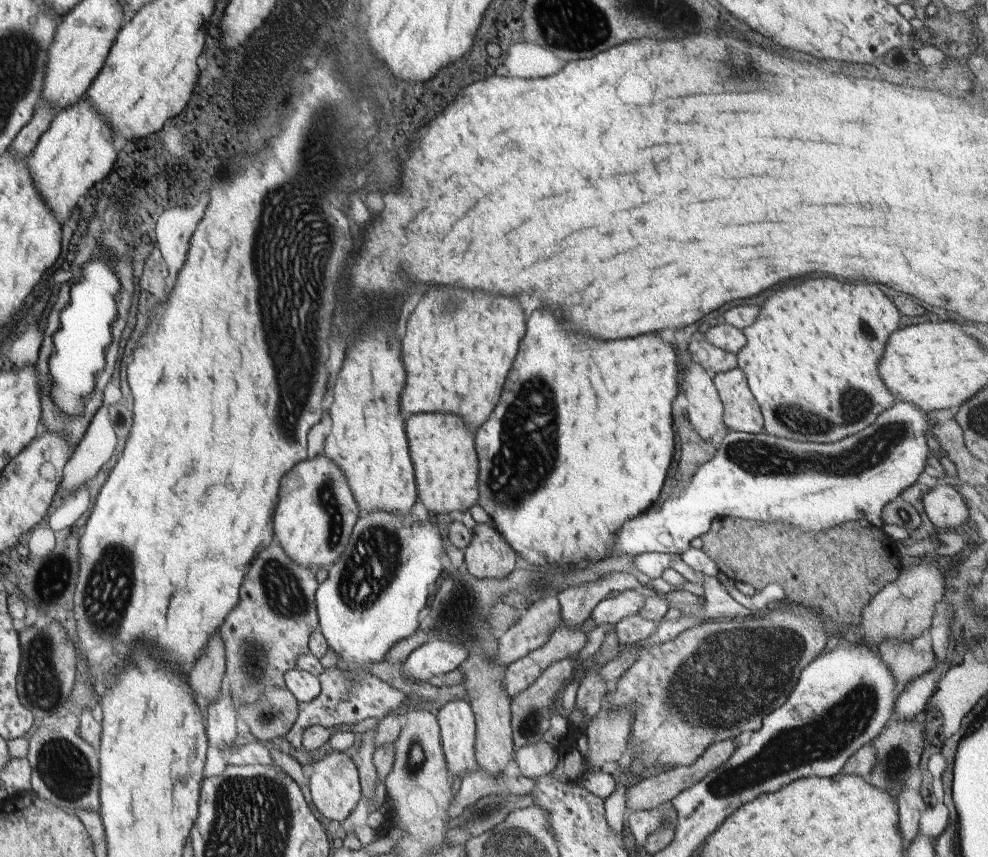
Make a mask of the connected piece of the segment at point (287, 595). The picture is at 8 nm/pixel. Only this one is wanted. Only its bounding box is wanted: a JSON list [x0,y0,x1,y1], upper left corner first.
[219,537,319,709]

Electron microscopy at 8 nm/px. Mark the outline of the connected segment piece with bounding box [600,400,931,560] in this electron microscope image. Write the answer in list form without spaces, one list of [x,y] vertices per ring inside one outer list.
[[[897,400],[894,406],[882,412],[871,426],[836,444],[796,442],[770,436],[765,431],[754,434],[730,431],[721,441],[714,458],[704,462],[698,472],[694,472],[690,486],[682,490],[681,496],[671,496],[658,510],[648,508],[636,518],[624,522],[612,544],[612,550],[600,560],[610,556],[636,557],[651,551],[682,555],[691,541],[708,533],[712,522],[719,517],[784,522],[787,526],[791,525],[796,532],[804,533],[824,532],[844,522],[861,519],[882,529],[884,524],[881,513],[884,506],[913,486],[925,470],[928,456],[931,454],[927,444],[928,430],[931,430],[931,427],[926,412],[914,404]]]

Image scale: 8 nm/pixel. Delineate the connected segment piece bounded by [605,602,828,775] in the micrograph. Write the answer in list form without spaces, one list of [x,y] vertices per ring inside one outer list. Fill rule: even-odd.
[[[781,602],[769,608],[764,616],[755,617],[750,615],[749,617],[704,621],[700,626],[694,626],[689,630],[684,630],[680,636],[674,640],[664,642],[664,644],[660,646],[652,645],[648,646],[648,648],[640,648],[640,650],[638,650],[638,660],[628,665],[629,667],[626,669],[626,672],[621,675],[618,684],[616,684],[616,690],[614,690],[612,694],[608,693],[605,695],[610,710],[620,710],[620,708],[632,708],[632,710],[634,710],[634,720],[632,720],[632,730],[630,730],[629,737],[629,742],[632,743],[632,750],[634,750],[633,775],[640,774],[645,766],[691,766],[702,754],[705,754],[706,750],[712,744],[718,744],[718,742],[728,739],[733,740],[739,736],[744,729],[750,731],[759,730],[763,723],[762,719],[786,703],[789,694],[792,693],[792,690],[796,687],[800,679],[802,670],[823,653],[828,641],[823,624],[824,620],[818,615],[818,607],[815,607],[813,610],[808,610],[808,608],[801,603],[790,604],[789,602]]]

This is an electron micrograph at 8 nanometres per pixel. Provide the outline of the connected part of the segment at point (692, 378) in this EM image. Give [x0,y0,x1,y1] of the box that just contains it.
[681,360,724,440]

